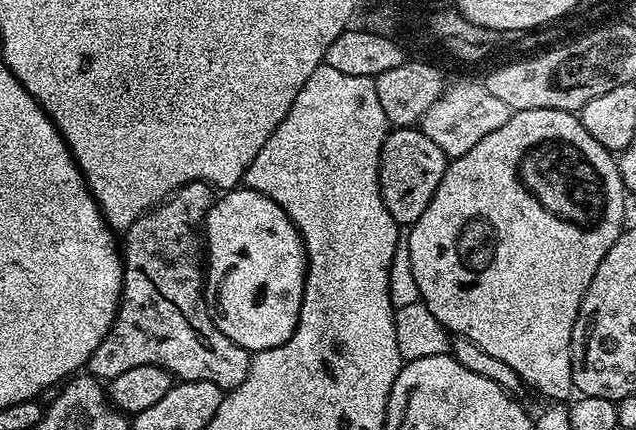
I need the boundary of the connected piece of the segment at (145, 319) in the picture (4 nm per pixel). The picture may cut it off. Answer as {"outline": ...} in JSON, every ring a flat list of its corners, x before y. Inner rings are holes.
{"outline":[[188,181,124,230,121,302,117,305,111,331,107,331,103,343,99,343,89,360,87,369,92,376,108,383,115,379,115,375,131,371,131,367,154,365,163,367,181,381,210,381,223,391,239,387,239,383,247,379,249,350,231,343,231,339,215,327,205,303,203,226,214,200,214,186,206,181]]}

